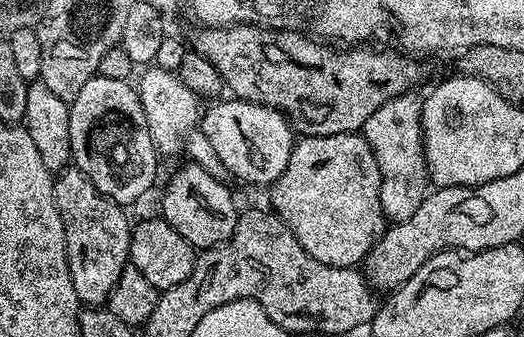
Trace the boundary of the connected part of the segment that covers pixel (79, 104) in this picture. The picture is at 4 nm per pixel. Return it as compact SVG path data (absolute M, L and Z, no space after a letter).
M96 76L87 81L85 88L77 92L69 105L69 144L74 169L85 172L93 188L97 188L97 192L101 192L105 198L112 198L114 202L128 204L127 202L135 202L138 198L145 197L155 182L155 172L159 168L161 156L155 149L153 136L149 136L138 89L126 78L109 80Z

